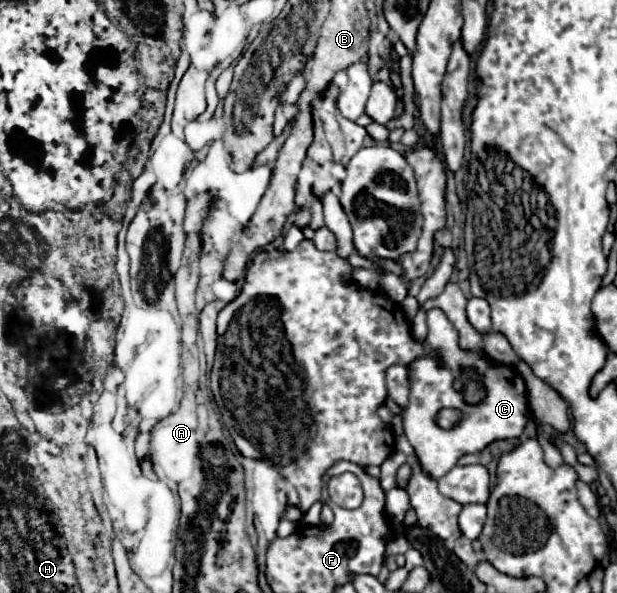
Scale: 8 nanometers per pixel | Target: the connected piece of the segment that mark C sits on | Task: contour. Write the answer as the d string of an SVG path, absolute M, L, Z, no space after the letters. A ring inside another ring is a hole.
M433 308L427 312L427 326L429 334L425 338L427 356L417 358L413 364L409 364L409 382L411 382L411 400L409 406L403 410L403 430L409 440L409 444L415 450L415 456L423 470L431 474L431 478L439 480L443 474L447 474L457 460L463 454L475 454L483 450L493 440L503 438L517 438L521 430L525 428L529 416L527 416L527 392L523 380L517 376L513 366L497 366L495 362L487 360L481 354L465 352L457 346L457 330L447 320L443 310ZM437 358L445 360L445 366L437 366ZM463 368L473 368L485 386L485 396L479 404L467 404L463 400L463 394L453 388L453 382L461 376ZM451 406L459 408L465 418L459 426L453 430L443 430L437 426L435 416L441 408Z

